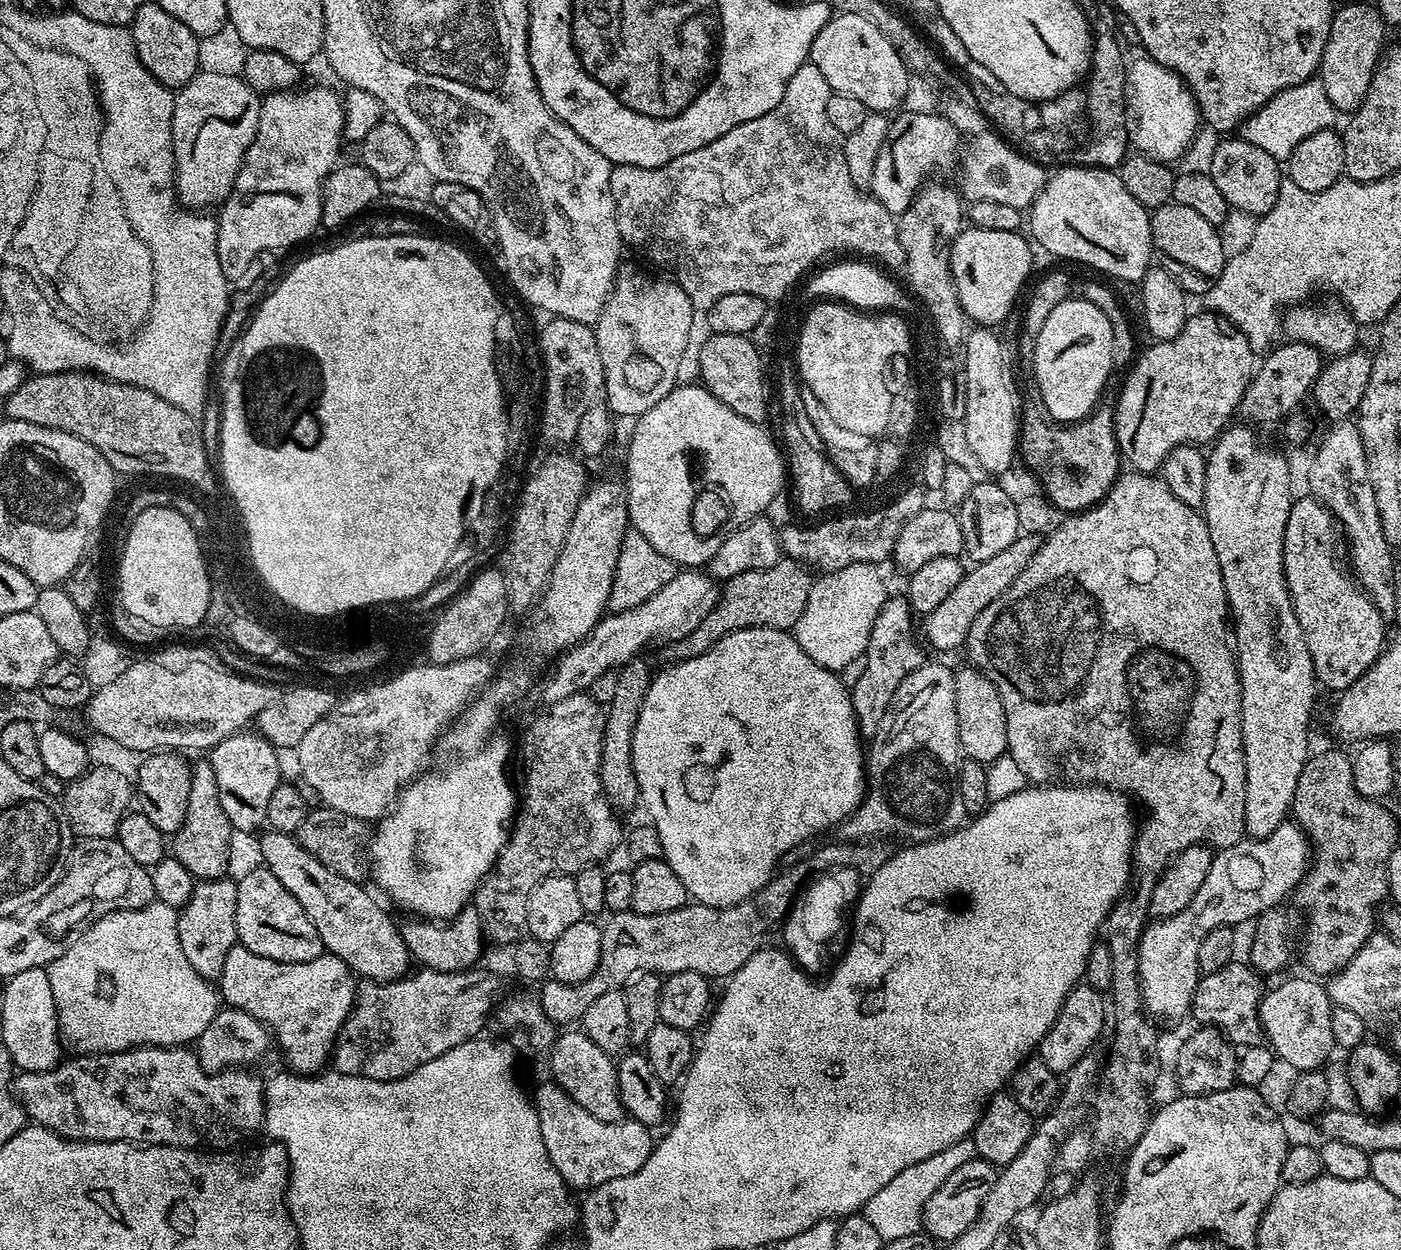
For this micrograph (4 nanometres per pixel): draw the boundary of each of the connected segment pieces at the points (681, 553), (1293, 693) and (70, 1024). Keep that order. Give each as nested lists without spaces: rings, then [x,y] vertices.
[[[681,383],[670,394],[666,394],[666,398],[662,398],[662,402],[658,402],[658,406],[650,406],[650,410],[646,410],[646,414],[638,417],[635,421],[636,429],[632,432],[632,441],[628,444],[628,461],[624,464],[624,472],[628,475],[626,491],[631,527],[638,534],[642,534],[646,538],[646,542],[650,542],[650,546],[654,546],[654,550],[658,550],[658,554],[666,554],[666,558],[670,558],[677,566],[683,566],[688,570],[696,570],[707,565],[708,561],[714,558],[714,554],[718,554],[718,546],[722,546],[722,542],[726,542],[726,538],[730,534],[737,532],[743,520],[752,516],[753,512],[760,510],[762,513],[767,513],[768,507],[779,494],[780,487],[783,484],[785,487],[786,484],[786,460],[777,441],[775,444],[763,432],[765,429],[761,425],[742,418],[742,414],[734,414],[734,410],[730,410],[730,406],[726,406],[721,400],[714,398],[714,394],[710,394],[707,388],[699,383],[696,384]]]
[[[1229,426],[1216,437],[1211,445],[1212,453],[1207,453],[1206,459],[1206,498],[1202,515],[1210,530],[1210,542],[1214,542],[1214,554],[1218,554],[1218,566],[1222,570],[1224,589],[1228,595],[1228,606],[1231,619],[1234,621],[1234,652],[1238,657],[1240,669],[1240,733],[1242,734],[1242,746],[1244,747],[1244,765],[1246,766],[1246,814],[1244,815],[1244,830],[1249,837],[1263,838],[1274,834],[1278,826],[1282,826],[1289,819],[1292,803],[1294,802],[1294,790],[1298,790],[1298,778],[1302,774],[1304,764],[1308,761],[1310,749],[1308,749],[1308,727],[1312,724],[1312,707],[1316,704],[1316,688],[1318,681],[1314,674],[1314,662],[1310,658],[1310,650],[1304,641],[1304,631],[1298,622],[1296,612],[1292,608],[1292,599],[1288,593],[1288,583],[1284,577],[1284,535],[1286,534],[1286,522],[1290,518],[1292,501],[1292,472],[1288,469],[1288,460],[1280,452],[1267,448],[1248,426],[1235,428]]]
[[[159,902],[147,904],[146,907],[138,910],[107,912],[102,918],[87,925],[65,947],[60,957],[53,964],[48,965],[50,991],[54,994],[54,1006],[56,1007],[56,1017],[60,1023],[60,1035],[66,1041],[67,1047],[69,1044],[70,1047],[76,1048],[72,1050],[80,1054],[95,1054],[97,1052],[124,1052],[128,1048],[143,1048],[145,1046],[149,1048],[188,1046],[200,1037],[202,1030],[206,1030],[206,1026],[210,1026],[210,1022],[214,1022],[216,1013],[222,1007],[221,997],[218,995],[213,981],[202,978],[198,974],[198,970],[194,970],[194,966],[190,966],[190,962],[186,962],[186,954],[182,954],[182,942],[178,942],[177,915],[177,909]]]

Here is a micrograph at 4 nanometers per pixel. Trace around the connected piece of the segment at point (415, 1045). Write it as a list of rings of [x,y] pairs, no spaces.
[[[425,967],[416,971],[401,980],[378,982],[361,979],[357,983],[356,1001],[332,1046],[330,1060],[335,1071],[371,1080],[401,1080],[418,1070],[418,1066],[446,1054],[446,1050],[454,1050],[454,1046],[462,1046],[462,1042],[477,1039],[483,1033],[480,1031],[493,1015],[501,995],[500,980],[494,973],[481,970],[439,972]]]

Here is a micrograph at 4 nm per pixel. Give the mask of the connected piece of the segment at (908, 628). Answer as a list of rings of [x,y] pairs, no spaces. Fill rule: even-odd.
[[[903,595],[885,599],[882,610],[878,614],[878,618],[874,620],[874,630],[870,630],[870,642],[868,649],[864,651],[862,657],[862,665],[864,669],[860,672],[860,677],[856,680],[856,685],[851,685],[850,695],[852,698],[852,709],[854,710],[854,718],[856,726],[860,729],[861,737],[871,738],[875,736],[878,726],[882,722],[882,714],[886,714],[886,706],[890,706],[890,698],[894,698],[894,690],[898,690],[898,686],[902,686],[902,678],[906,678],[910,674],[914,674],[914,670],[918,670],[926,662],[925,645],[922,643],[921,637],[916,636],[912,631],[917,631],[918,624],[914,621],[914,613],[907,599]]]

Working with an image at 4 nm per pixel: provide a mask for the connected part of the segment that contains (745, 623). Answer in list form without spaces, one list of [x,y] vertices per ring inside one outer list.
[[[781,558],[777,564],[766,570],[746,570],[734,578],[723,581],[720,600],[698,622],[698,630],[686,634],[686,638],[673,640],[667,645],[668,660],[689,660],[706,650],[710,650],[726,634],[746,630],[747,628],[795,629],[798,618],[802,618],[802,610],[806,610],[808,595],[814,583],[814,576],[805,565],[798,560]]]

